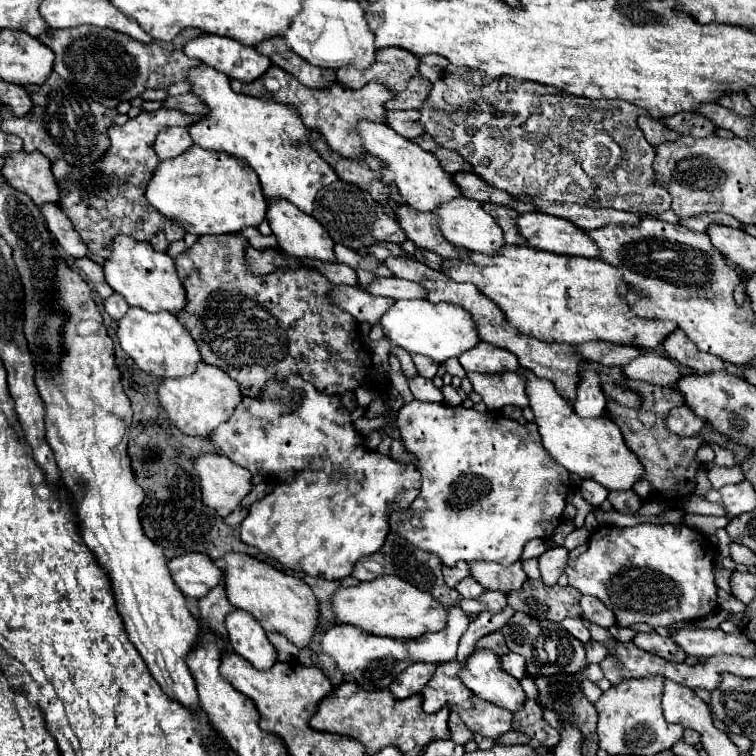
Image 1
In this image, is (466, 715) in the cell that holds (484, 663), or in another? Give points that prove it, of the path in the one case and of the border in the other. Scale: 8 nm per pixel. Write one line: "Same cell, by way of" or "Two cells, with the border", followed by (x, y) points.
Two cells, with the border (473, 695), (476, 695), (478, 698), (481, 698), (486, 702), (495, 704), (500, 708), (511, 710), (513, 713)

